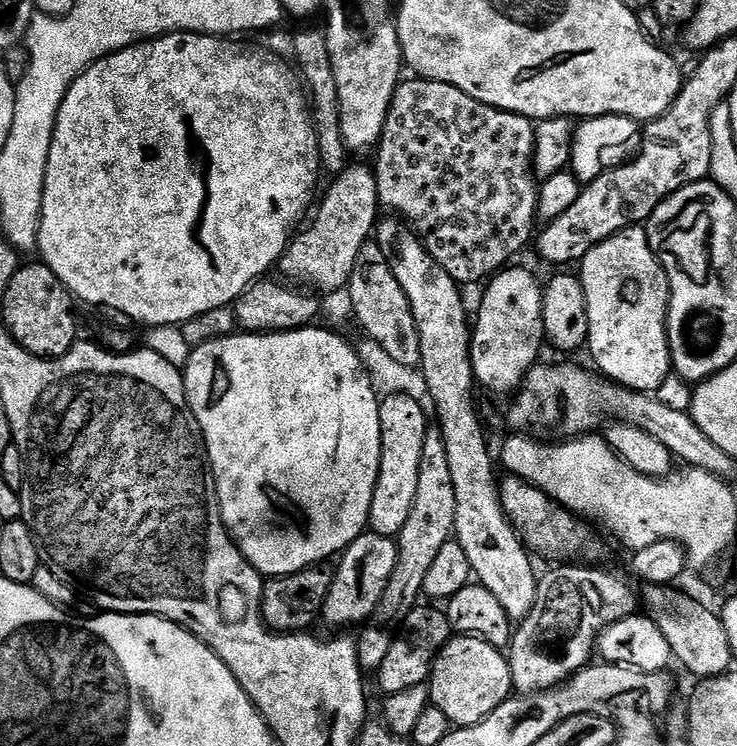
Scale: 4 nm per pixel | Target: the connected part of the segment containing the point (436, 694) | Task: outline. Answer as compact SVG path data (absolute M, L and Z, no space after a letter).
M456 634L437 657L430 677L431 688L434 707L442 710L453 726L465 728L482 722L486 714L498 710L513 695L512 667L501 649L473 636Z

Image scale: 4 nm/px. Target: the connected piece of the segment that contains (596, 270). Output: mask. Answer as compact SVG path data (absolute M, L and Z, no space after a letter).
M637 226L606 238L606 242L594 246L579 261L579 268L578 277L585 288L589 312L586 348L596 359L595 367L621 388L659 393L668 375L671 377L674 372L668 341L668 299L672 291L660 257L650 246L647 231Z

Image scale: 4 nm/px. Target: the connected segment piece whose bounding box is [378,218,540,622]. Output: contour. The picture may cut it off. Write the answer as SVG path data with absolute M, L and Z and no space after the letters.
M400 218L381 219L378 224L378 243L392 259L394 278L406 290L410 310L416 319L422 358L420 368L428 383L428 392L436 403L436 416L440 432L444 435L446 452L450 458L450 474L454 477L456 499L456 530L454 539L466 550L470 558L472 575L498 602L514 622L528 619L536 609L540 580L532 565L529 549L520 538L504 512L500 500L494 452L488 449L484 437L484 424L476 413L476 400L472 397L472 330L470 312L464 309L461 285L428 252L424 241Z

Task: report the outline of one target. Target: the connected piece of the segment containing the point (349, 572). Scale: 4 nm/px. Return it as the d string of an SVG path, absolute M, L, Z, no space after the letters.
M371 530L365 531L339 557L340 570L338 568L335 571L330 594L324 603L323 623L340 628L336 630L347 629L344 628L347 624L363 625L374 614L378 602L382 602L399 558L400 549L393 537L380 536Z

